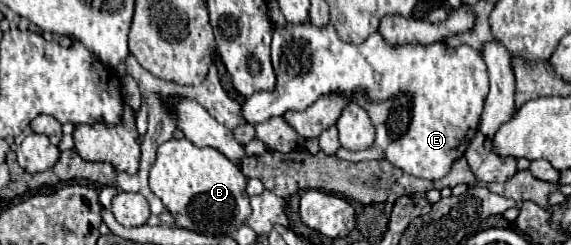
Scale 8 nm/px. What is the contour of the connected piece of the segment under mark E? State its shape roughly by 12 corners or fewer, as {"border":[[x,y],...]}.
{"border":[[274,29],[274,91],[246,123],[322,95],[412,99],[386,159],[442,179],[478,131],[486,63],[468,45]]}

